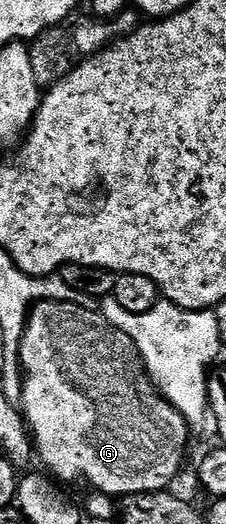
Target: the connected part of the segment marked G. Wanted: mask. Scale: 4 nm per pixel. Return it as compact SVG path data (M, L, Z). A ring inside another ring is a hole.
M40 301L32 307L28 317L28 326L24 332L24 338L19 343L21 358L25 364L29 376L25 382L25 414L31 425L31 434L35 439L39 458L45 461L44 469L54 479L62 483L73 482L80 474L86 474L97 481L97 486L105 494L121 494L129 496L134 492L152 492L168 487L168 482L181 470L185 462L185 449L189 446L189 430L191 423L184 414L167 401L164 394L157 389L144 361L141 359L139 348L131 336L127 336L125 330L121 330L115 324L111 324L105 318L100 309L92 310L89 306L80 306L80 301Z

